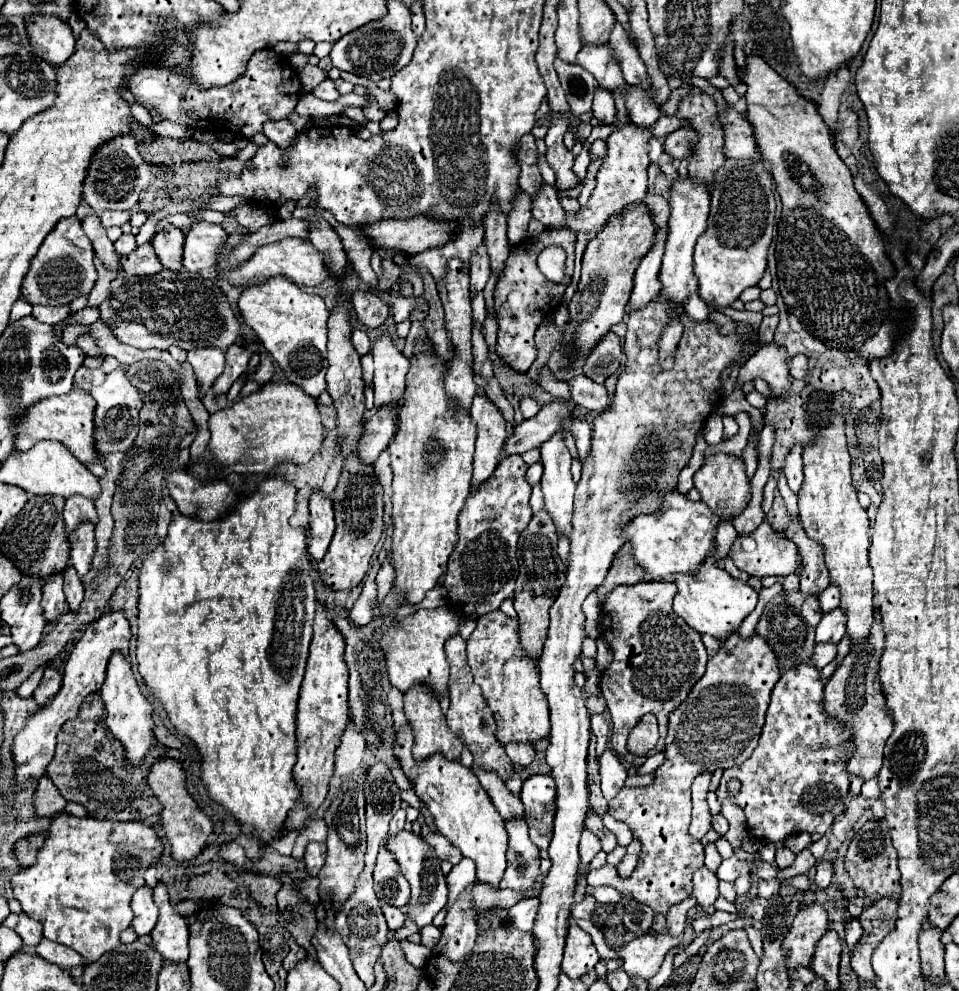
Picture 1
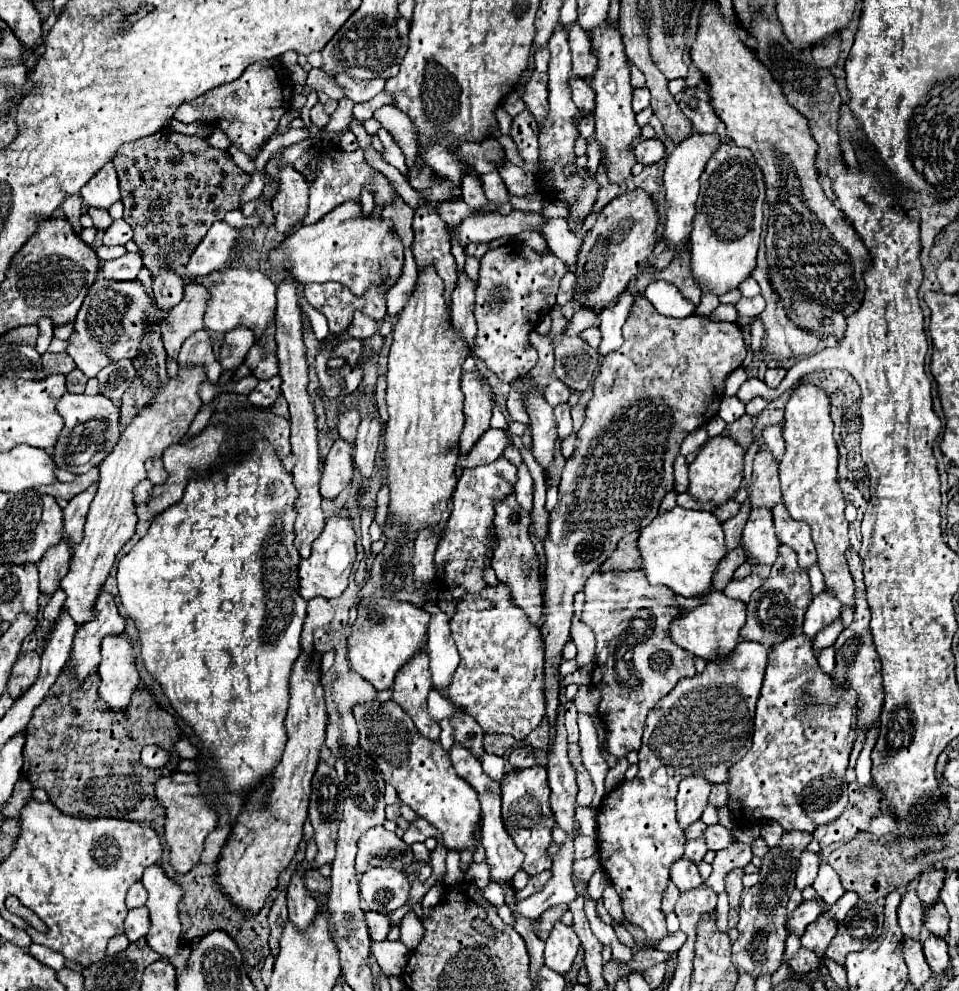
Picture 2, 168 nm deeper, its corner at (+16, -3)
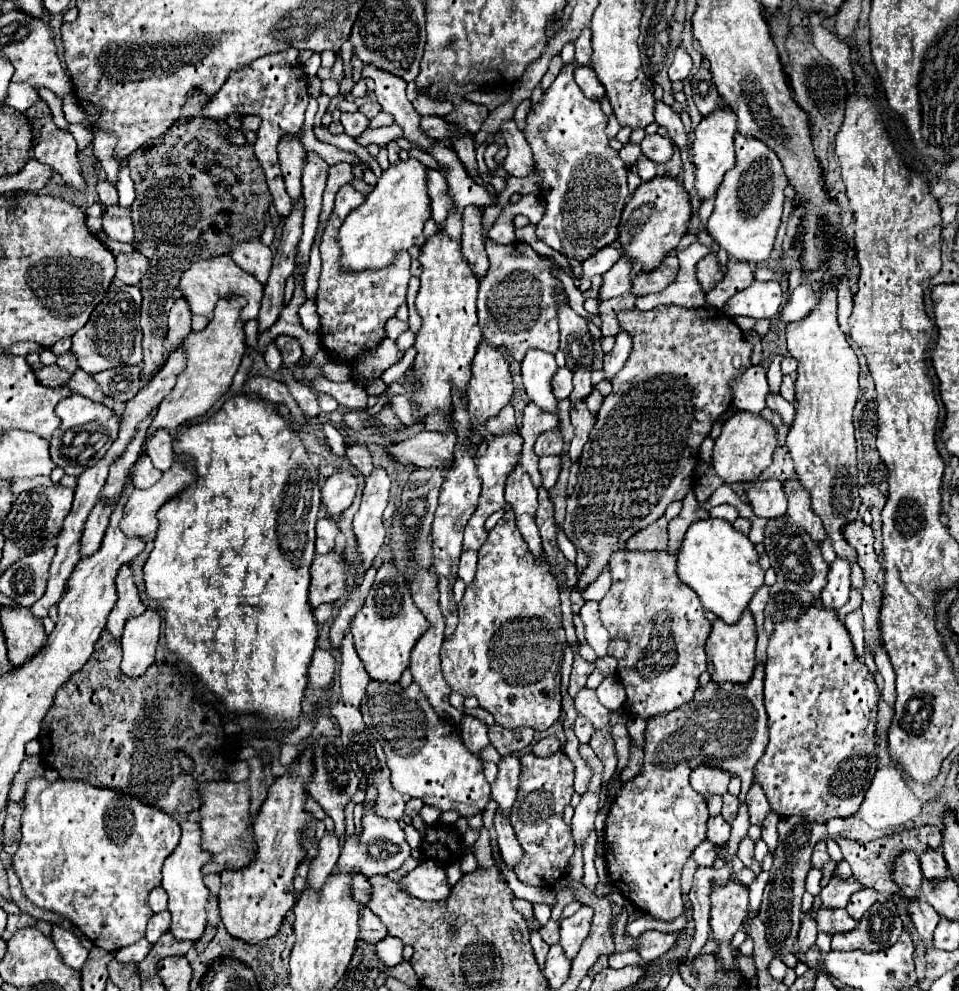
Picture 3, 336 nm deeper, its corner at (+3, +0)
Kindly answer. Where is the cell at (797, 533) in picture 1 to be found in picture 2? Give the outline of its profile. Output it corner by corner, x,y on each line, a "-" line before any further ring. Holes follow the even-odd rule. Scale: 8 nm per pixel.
778,503
772,509
772,513
774,513
778,541
792,547
798,553
798,563
802,569
810,569
816,563
816,549
810,539
808,523
796,523
788,515
788,509
784,507
784,503

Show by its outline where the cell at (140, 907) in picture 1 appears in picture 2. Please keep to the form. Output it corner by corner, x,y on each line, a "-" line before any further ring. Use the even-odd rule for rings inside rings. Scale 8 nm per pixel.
138,907
128,913
126,917
126,937
130,941
138,941
140,937
146,937
150,931
150,915
146,907

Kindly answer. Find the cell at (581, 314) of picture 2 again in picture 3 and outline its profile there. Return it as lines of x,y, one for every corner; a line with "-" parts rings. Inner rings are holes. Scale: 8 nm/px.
623,256
603,274
599,300
609,300
615,296
621,296
623,292
629,292
629,288
631,288
631,262
629,262
629,258

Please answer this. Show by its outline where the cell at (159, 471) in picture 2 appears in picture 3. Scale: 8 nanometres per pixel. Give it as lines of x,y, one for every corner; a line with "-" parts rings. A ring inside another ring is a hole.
157,432
157,436
153,436
153,440
149,440
147,444
147,456
151,458
155,468
167,472
175,460
173,436
169,432

